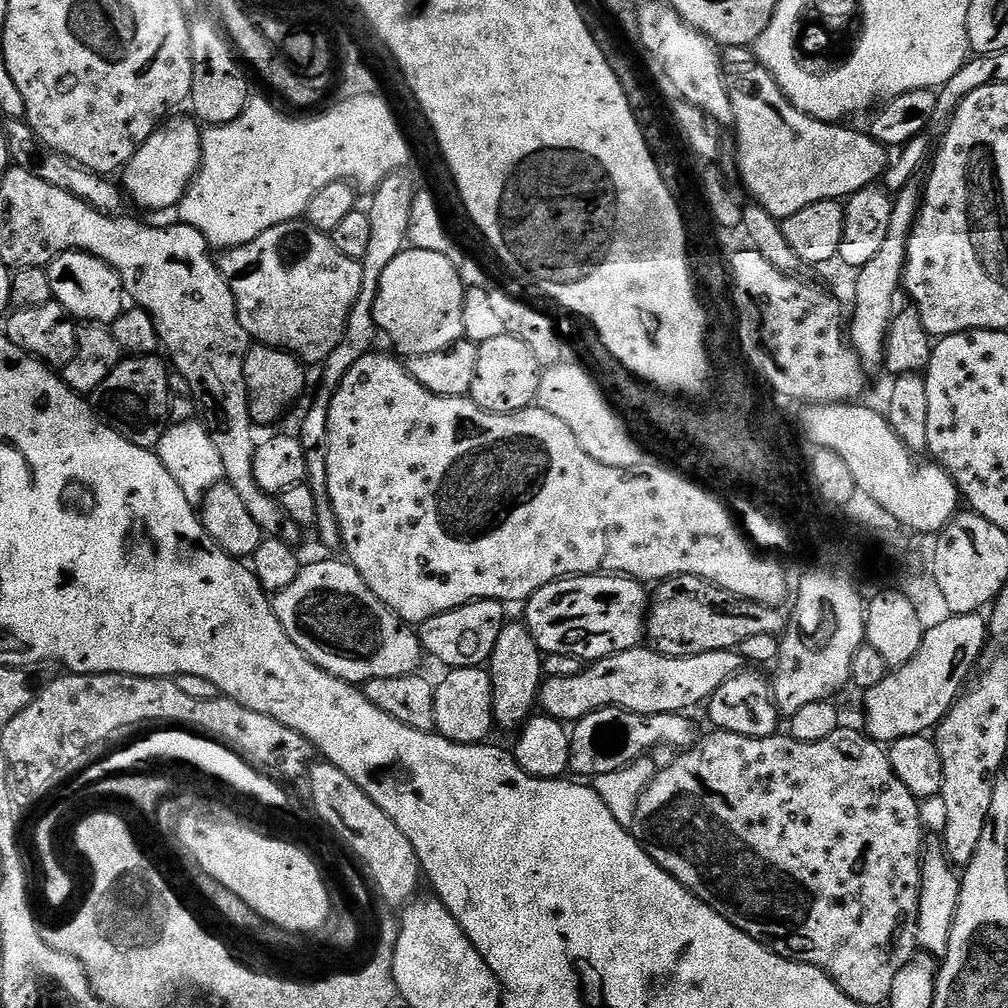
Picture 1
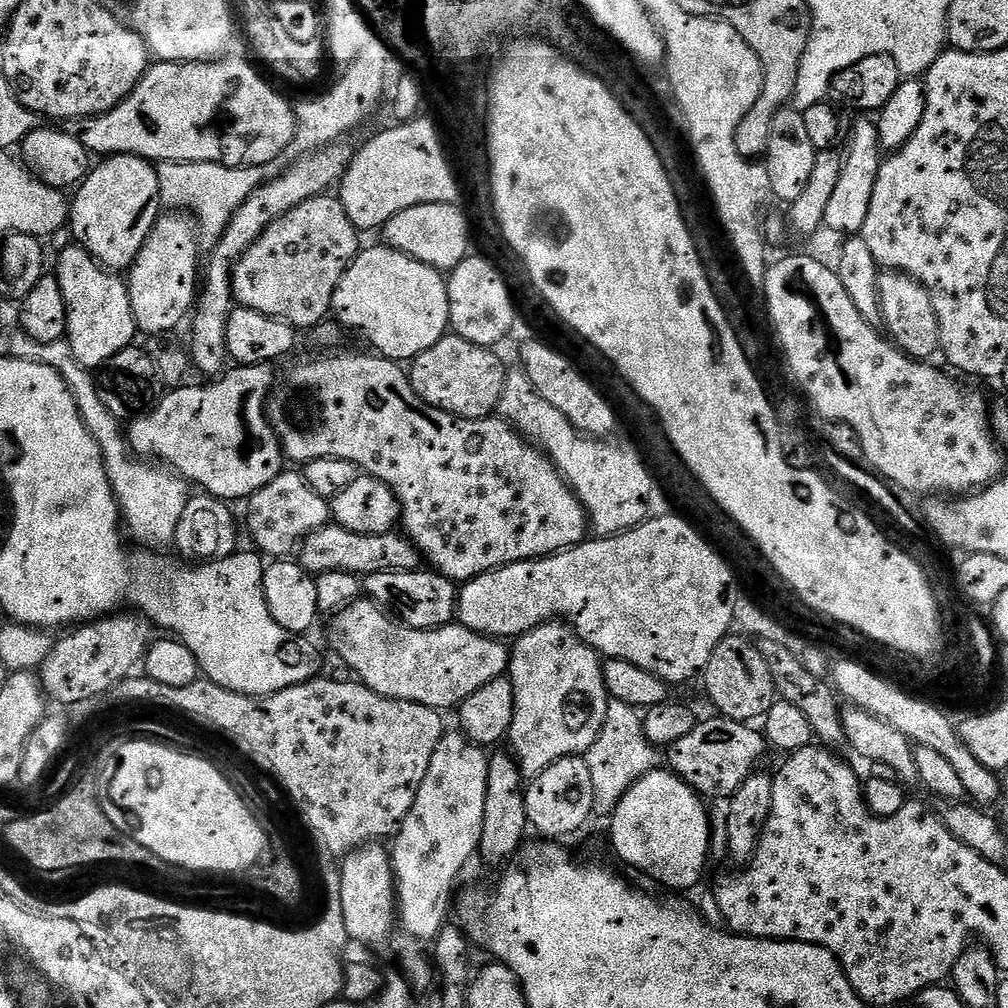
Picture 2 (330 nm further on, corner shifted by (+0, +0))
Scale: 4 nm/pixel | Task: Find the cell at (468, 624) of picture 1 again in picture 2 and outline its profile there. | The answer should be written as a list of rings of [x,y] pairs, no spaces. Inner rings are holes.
[[[435,570],[414,572],[383,572],[363,577],[362,588],[367,599],[384,612],[391,614],[406,627],[443,628],[457,619],[458,588],[451,580]]]

